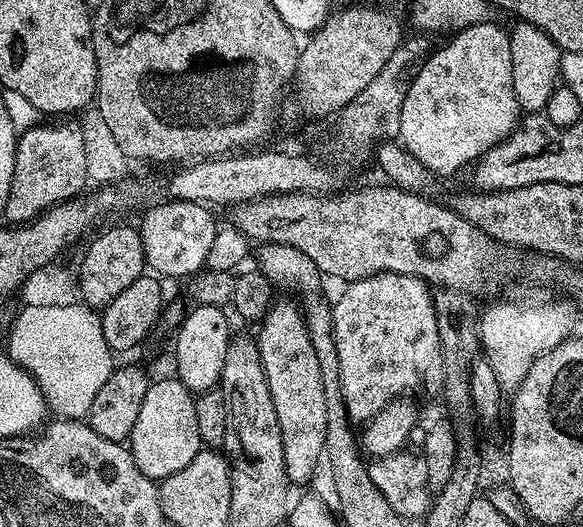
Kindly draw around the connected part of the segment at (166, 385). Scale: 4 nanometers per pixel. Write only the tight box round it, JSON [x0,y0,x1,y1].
[127,376,203,480]

